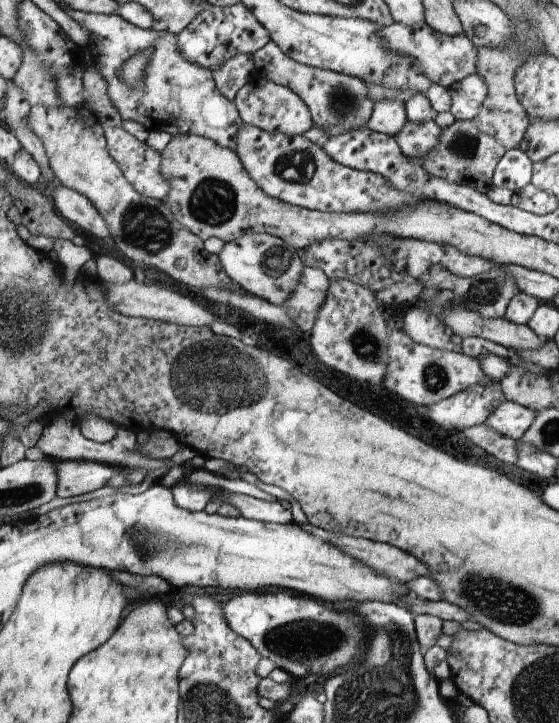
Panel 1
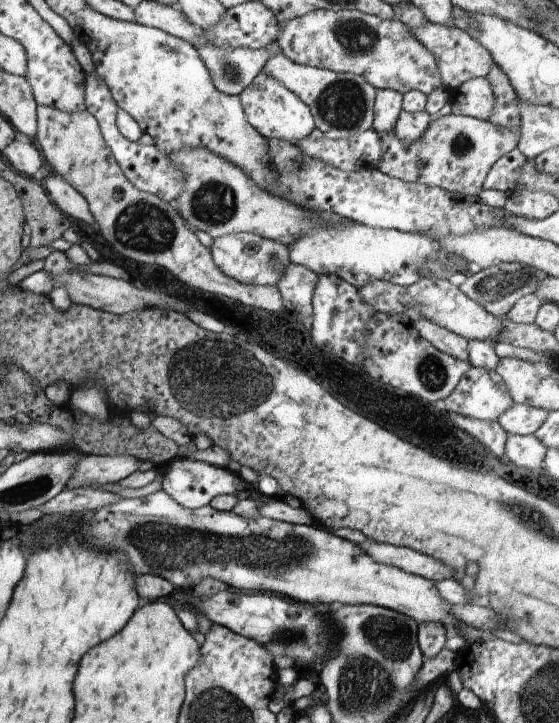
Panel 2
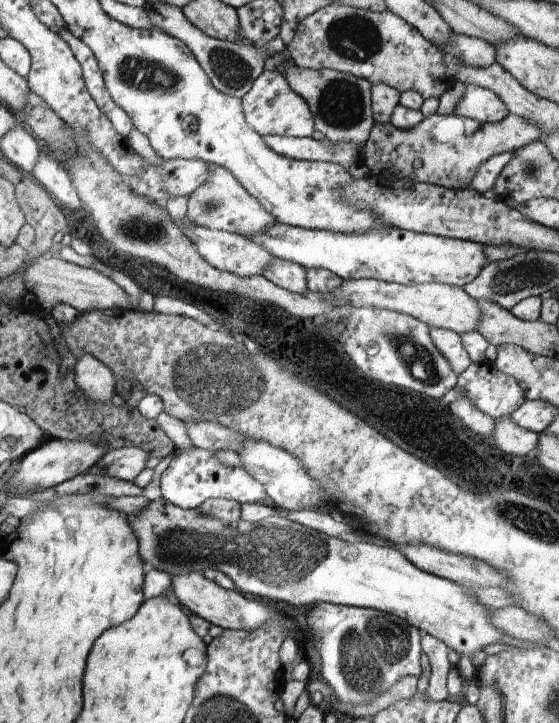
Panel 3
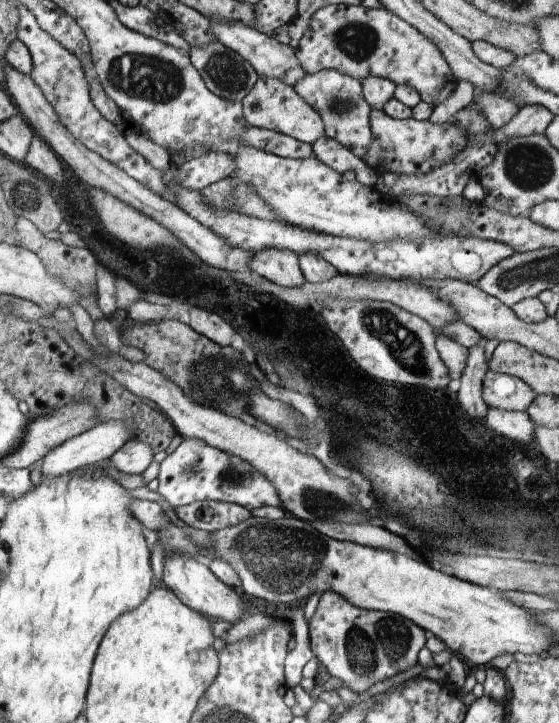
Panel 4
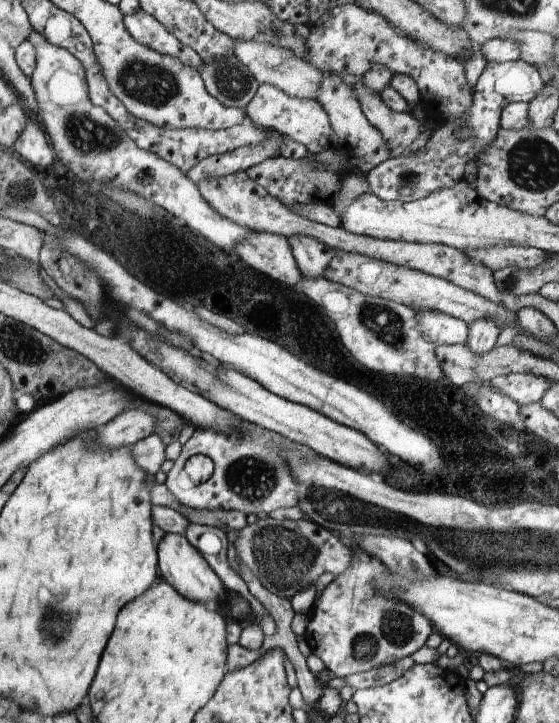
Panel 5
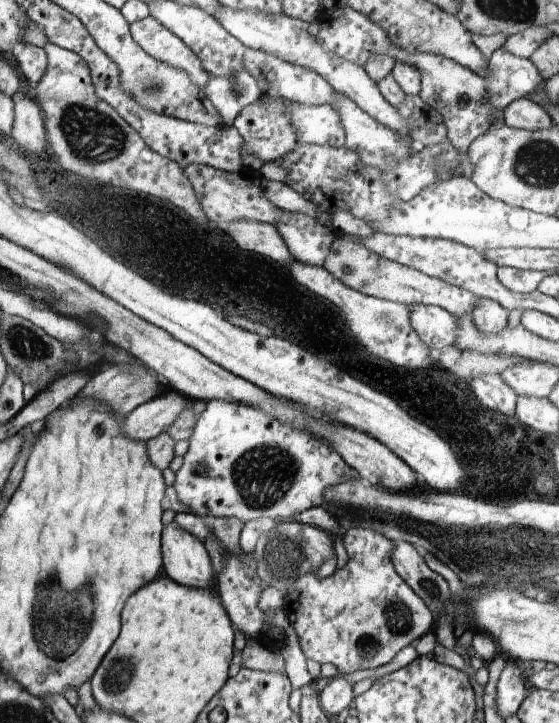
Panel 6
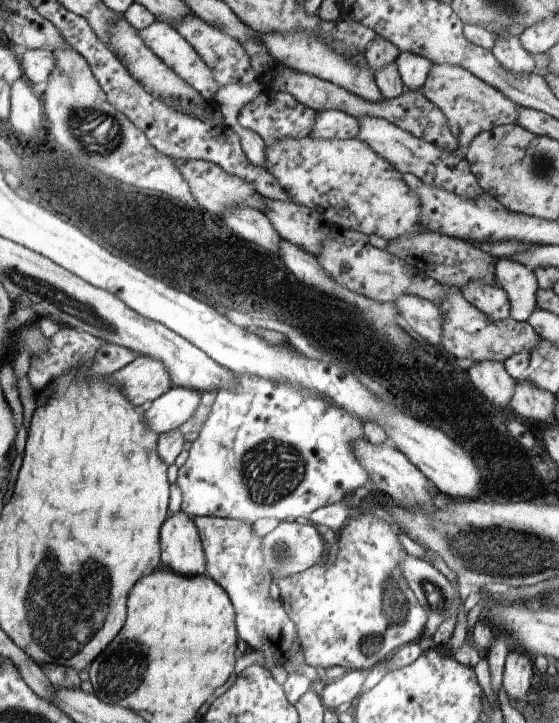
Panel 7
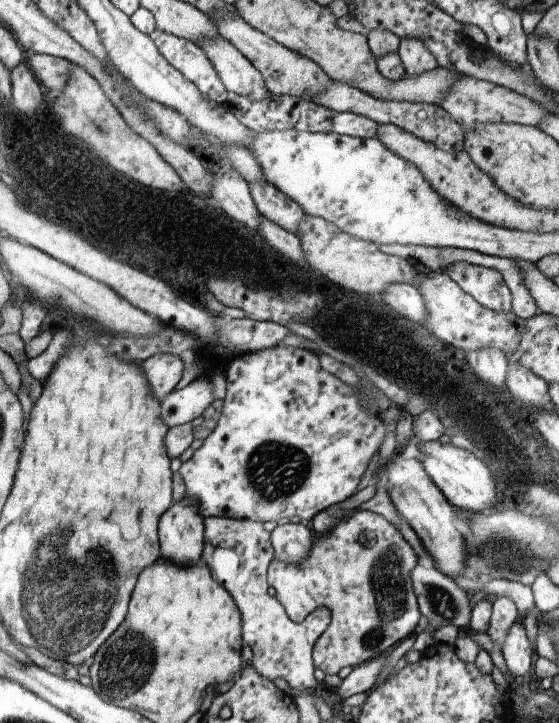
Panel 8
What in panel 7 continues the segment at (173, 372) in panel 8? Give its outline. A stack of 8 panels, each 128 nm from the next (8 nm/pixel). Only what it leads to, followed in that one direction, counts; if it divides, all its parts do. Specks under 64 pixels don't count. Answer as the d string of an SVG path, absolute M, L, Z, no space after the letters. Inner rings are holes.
M150 355L136 357L124 368L110 376L113 383L118 383L135 405L147 406L168 392L173 380L162 359Z

